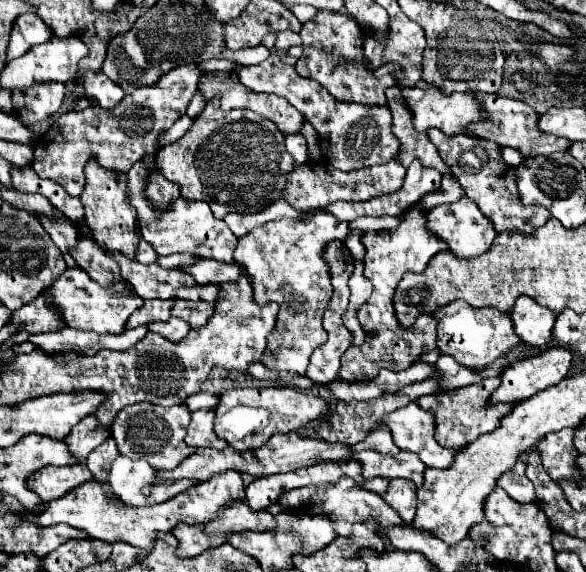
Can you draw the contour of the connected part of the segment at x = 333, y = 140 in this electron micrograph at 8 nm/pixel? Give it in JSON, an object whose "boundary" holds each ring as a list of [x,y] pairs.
{"boundary":[[[272,52],[272,56],[258,66],[242,66],[236,72],[236,76],[250,90],[282,96],[296,110],[300,110],[304,114],[304,118],[318,132],[324,158],[342,172],[390,162],[400,152],[400,142],[392,132],[392,114],[390,114],[388,106],[364,106],[364,104],[338,102],[318,82],[298,76],[294,66],[284,64],[276,52]]]}

